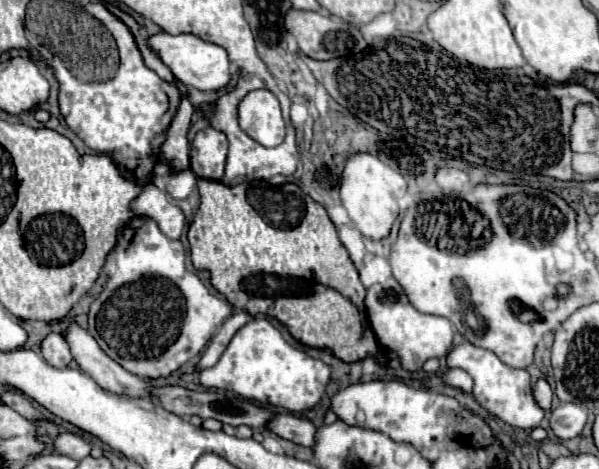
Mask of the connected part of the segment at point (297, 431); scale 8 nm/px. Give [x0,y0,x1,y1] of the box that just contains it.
[268,414,316,448]

